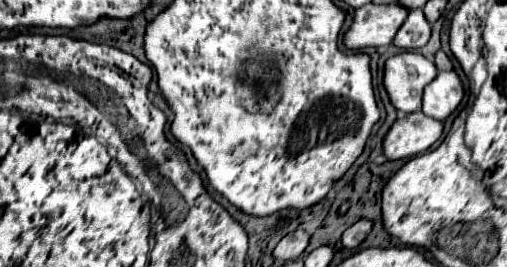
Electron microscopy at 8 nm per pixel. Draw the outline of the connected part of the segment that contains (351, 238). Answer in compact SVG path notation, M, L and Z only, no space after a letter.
M359 220L359 222L355 222L353 226L349 226L345 232L343 232L343 236L341 236L341 244L345 246L345 248L357 248L363 240L365 240L365 236L371 232L371 222L369 220Z

